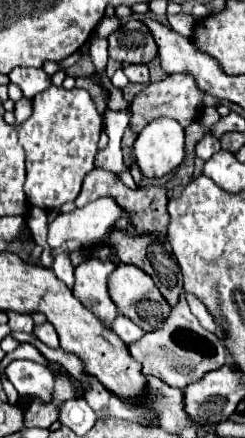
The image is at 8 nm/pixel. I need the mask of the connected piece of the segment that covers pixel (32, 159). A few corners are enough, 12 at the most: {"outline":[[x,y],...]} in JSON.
{"outline":[[50,86],[18,126],[24,192],[52,210],[94,168],[90,94]]}

